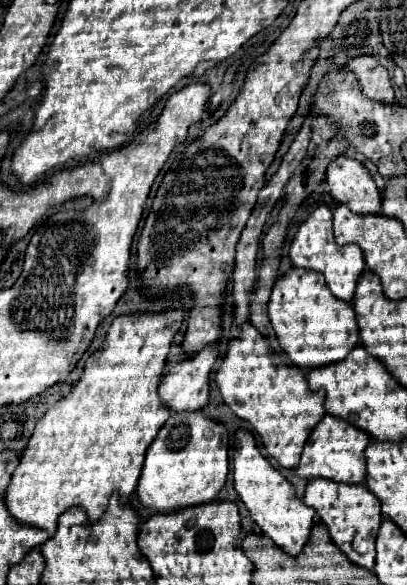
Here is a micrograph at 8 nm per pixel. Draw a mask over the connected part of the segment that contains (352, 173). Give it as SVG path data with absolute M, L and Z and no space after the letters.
M345 155L331 161L327 167L327 185L331 197L347 205L353 213L381 213L381 189L361 161Z

